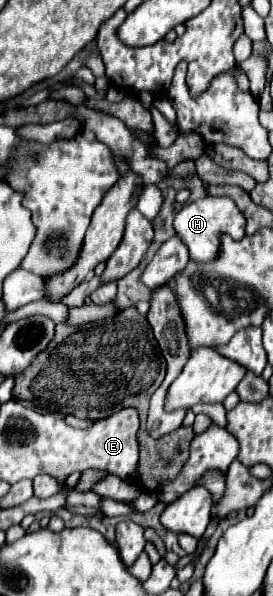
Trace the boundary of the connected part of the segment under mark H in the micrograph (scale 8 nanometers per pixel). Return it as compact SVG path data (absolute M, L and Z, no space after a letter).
M221 196L221 198L201 198L195 202L185 204L173 220L173 228L175 234L185 242L191 260L195 262L209 262L209 258L213 258L213 254L217 254L217 238L223 234L229 234L231 238L243 238L245 236L245 216L237 210L235 202Z

